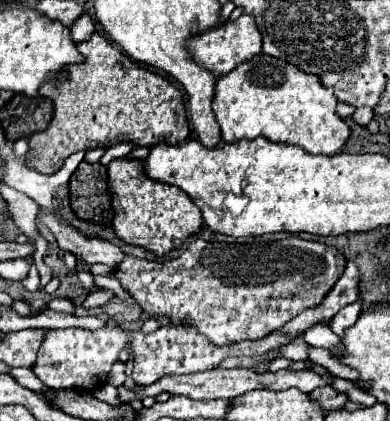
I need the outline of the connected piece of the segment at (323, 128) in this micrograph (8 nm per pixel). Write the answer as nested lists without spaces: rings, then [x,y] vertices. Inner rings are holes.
[[[259,54],[251,60],[235,66],[231,72],[223,74],[215,82],[215,96],[213,96],[213,114],[221,126],[221,134],[225,142],[235,142],[243,138],[257,138],[263,136],[277,144],[293,144],[303,148],[309,154],[337,154],[341,152],[343,144],[349,138],[349,126],[335,114],[337,98],[333,88],[325,88],[315,74],[305,74],[299,68],[275,60],[273,56]]]

